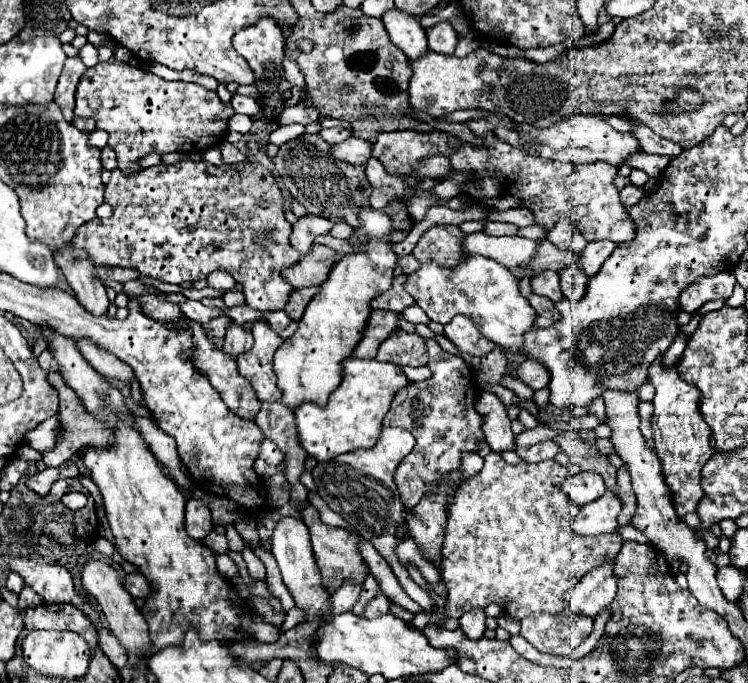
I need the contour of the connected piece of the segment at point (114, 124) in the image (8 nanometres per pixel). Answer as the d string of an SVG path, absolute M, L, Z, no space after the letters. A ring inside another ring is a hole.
M120 61L98 63L82 75L74 113L92 117L98 129L110 133L108 145L116 151L118 167L124 173L143 169L136 165L136 159L148 153L204 153L220 145L228 133L228 119L234 115L232 107L222 103L216 91L184 81L164 81L150 71Z

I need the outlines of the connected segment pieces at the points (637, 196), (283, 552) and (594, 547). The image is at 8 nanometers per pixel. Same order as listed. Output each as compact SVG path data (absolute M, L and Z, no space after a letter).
M628 183L628 185L620 191L620 201L624 203L624 207L636 205L642 197L644 197L644 189L642 189L642 187L636 187L636 185L632 185L632 183Z
M282 517L276 527L274 527L274 535L272 535L272 555L278 561L284 585L288 587L288 591L292 593L296 607L302 607L306 611L306 617L314 617L320 613L326 613L328 607L328 593L322 587L320 581L320 571L316 567L314 555L312 555L312 547L310 547L310 533L308 527L304 525L302 519L296 517Z
M490 453L484 459L482 471L458 487L448 507L448 527L442 545L444 585L448 589L448 603L442 607L442 615L462 617L472 607L488 607L490 603L500 605L516 621L532 613L556 615L568 605L572 587L588 571L604 563L614 563L622 547L618 533L584 537L572 531L572 517L568 515L570 499L562 489L566 477L568 469L552 459L508 465L500 453Z

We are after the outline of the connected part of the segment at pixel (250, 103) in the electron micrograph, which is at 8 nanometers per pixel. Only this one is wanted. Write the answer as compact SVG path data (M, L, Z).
M234 95L230 103L232 103L232 107L234 107L236 113L244 113L244 115L250 115L250 117L254 117L254 115L260 113L260 105L258 105L256 99L252 99L252 97Z

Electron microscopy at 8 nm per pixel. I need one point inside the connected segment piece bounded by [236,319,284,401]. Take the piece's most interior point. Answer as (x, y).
(256, 365)

